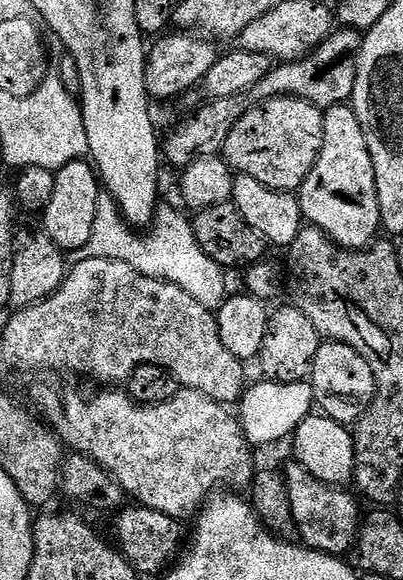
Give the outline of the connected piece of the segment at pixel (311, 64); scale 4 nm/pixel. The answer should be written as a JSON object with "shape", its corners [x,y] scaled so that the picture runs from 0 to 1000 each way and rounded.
{"shape":[[[836,52],[754,100],[677,114],[665,131],[638,145],[638,159],[650,164],[720,164],[797,188],[851,179],[873,160],[873,141],[883,136],[881,100],[896,72],[896,62],[881,52]]]}

